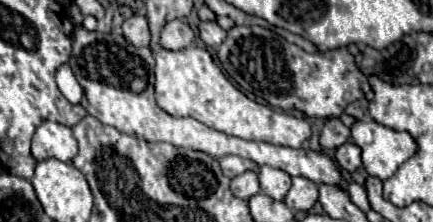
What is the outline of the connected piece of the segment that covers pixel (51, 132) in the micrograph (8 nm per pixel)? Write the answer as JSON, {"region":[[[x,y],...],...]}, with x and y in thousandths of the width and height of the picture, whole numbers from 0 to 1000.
{"region":[[[99,545],[76,608],[72,689],[85,725],[127,707],[159,734],[178,689],[178,635],[159,572],[127,545]]]}

